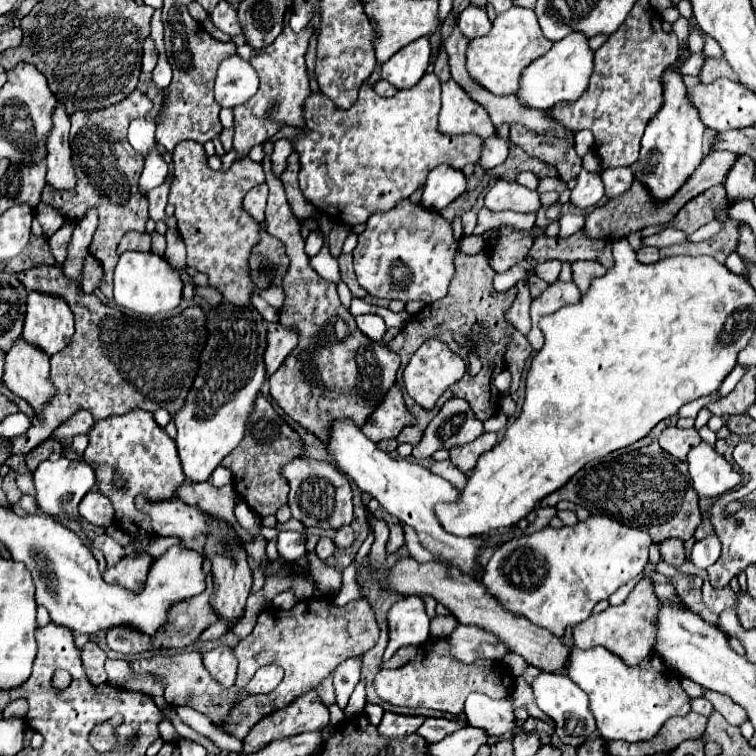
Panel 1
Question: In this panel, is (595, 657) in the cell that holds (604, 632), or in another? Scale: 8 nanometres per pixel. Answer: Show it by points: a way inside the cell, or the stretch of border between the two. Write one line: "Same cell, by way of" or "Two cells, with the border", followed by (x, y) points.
Two cells, with the border (573, 627), (574, 646), (582, 650), (604, 646), (604, 648), (607, 648), (615, 655), (621, 656), (622, 660), (626, 661), (626, 664), (634, 666)

